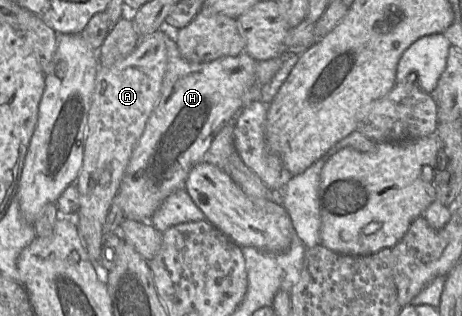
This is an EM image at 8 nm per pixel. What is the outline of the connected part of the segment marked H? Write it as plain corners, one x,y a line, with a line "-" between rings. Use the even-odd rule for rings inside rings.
169,31
166,37
167,66
159,101
146,122
114,197
127,219
149,222
169,195
185,189
191,169
204,161
214,137
239,113
258,63
245,51
206,63
189,62
181,56
173,32

